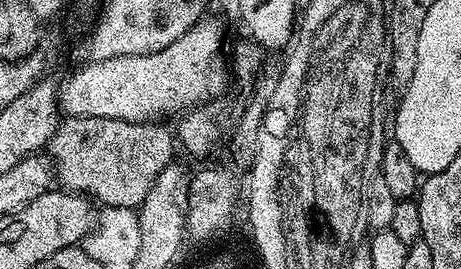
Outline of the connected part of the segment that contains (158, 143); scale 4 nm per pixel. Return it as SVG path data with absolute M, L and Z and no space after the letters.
M70 116L62 119L57 126L57 133L47 145L48 155L55 165L55 180L62 189L92 198L105 208L140 209L147 198L151 186L159 174L174 159L175 136L157 122L132 124L126 120L95 118L94 116Z

